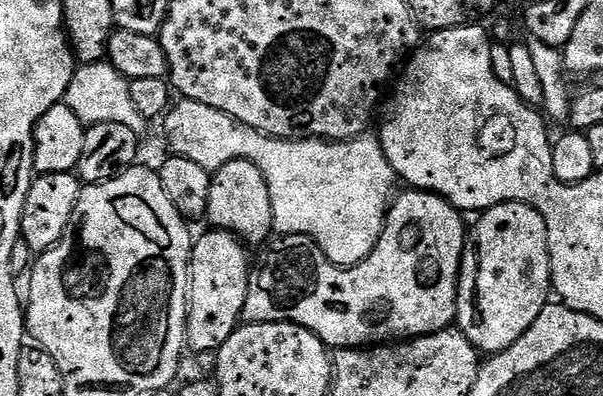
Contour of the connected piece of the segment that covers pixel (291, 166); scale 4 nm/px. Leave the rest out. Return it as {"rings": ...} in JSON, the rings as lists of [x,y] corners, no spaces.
{"rings":[[[180,99],[162,117],[162,124],[170,151],[181,158],[189,158],[189,162],[197,162],[197,166],[207,172],[213,174],[218,168],[234,160],[253,162],[253,166],[261,170],[269,186],[269,198],[275,215],[274,231],[279,236],[311,237],[327,255],[327,259],[340,268],[355,267],[377,246],[379,235],[383,232],[383,223],[387,220],[387,210],[391,207],[393,193],[396,191],[395,184],[397,185],[395,171],[393,166],[389,166],[389,158],[385,158],[385,150],[378,135],[364,134],[354,140],[342,142],[282,140],[253,130],[253,126],[245,126],[245,122],[221,110],[213,110],[213,106],[184,99]]]}

